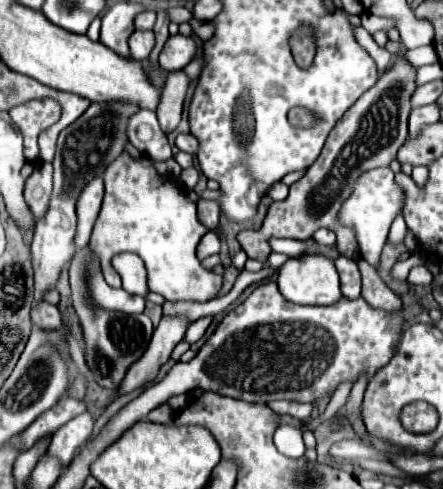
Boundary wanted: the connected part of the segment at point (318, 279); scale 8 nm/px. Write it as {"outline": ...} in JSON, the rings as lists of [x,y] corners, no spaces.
{"outline":[[[304,254],[302,258],[288,258],[278,270],[278,288],[282,296],[294,304],[316,304],[328,306],[340,300],[340,282],[338,272],[334,268],[334,260],[324,254]]]}

